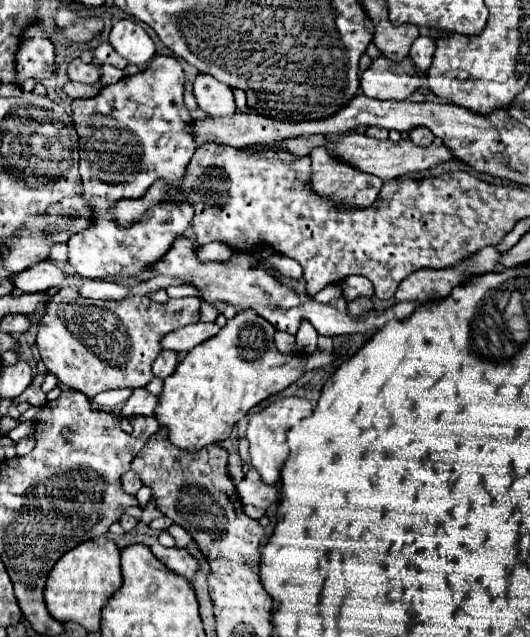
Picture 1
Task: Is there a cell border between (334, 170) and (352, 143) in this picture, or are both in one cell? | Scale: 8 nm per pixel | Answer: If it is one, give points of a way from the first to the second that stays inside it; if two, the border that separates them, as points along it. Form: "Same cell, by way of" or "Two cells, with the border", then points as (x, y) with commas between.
Two cells, with the border (310, 155), (315, 148), (325, 147), (326, 151), (330, 152), (331, 156), (334, 156), (337, 160), (368, 175), (377, 176), (384, 183)

